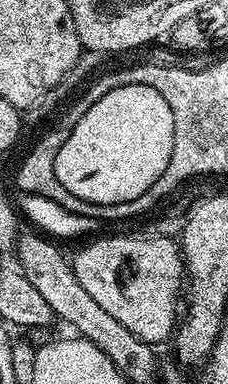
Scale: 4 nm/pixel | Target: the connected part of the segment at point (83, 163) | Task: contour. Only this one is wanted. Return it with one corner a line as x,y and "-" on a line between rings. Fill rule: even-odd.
129,84
121,88
113,88
113,92
109,92
109,96
101,96
101,100
97,100
97,104
93,104
93,108
89,108
89,112
85,112
85,116
81,116
81,120
77,120
77,128
71,130
69,140
66,140
57,152
57,179
61,180
61,184
65,188
69,188
69,192
73,192
73,196
81,196
81,200
89,200
93,204
121,204
129,200
137,200
137,196
141,196
141,192
148,190
157,180
157,176
161,176
161,172
165,172
174,143
173,112
169,108
165,96
161,96
161,92
157,92
152,86
145,84

